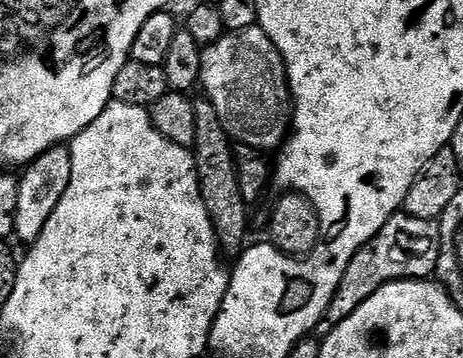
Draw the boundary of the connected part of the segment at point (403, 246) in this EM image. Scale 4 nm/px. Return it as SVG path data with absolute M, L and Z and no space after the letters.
M405 214L394 215L365 243L359 243L356 258L348 259L348 270L344 270L344 278L340 278L340 286L328 306L325 321L314 328L313 335L325 338L331 328L360 310L360 306L364 306L364 302L368 302L368 298L372 298L372 294L376 294L376 290L386 284L397 280L424 280L433 277L438 271L441 237L442 225L437 220L412 218Z

